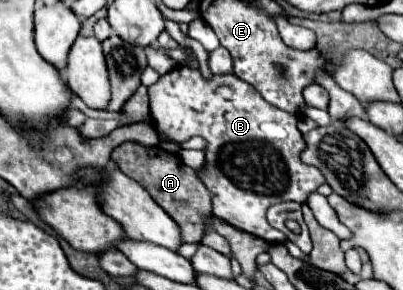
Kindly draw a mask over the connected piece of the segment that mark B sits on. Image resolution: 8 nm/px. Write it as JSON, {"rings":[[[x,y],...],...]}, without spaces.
{"rings":[[[175,67],[173,71],[161,75],[159,81],[149,87],[149,105],[155,125],[169,139],[189,139],[195,135],[207,139],[205,167],[201,169],[199,177],[213,195],[213,213],[233,227],[247,231],[267,243],[287,243],[287,237],[267,223],[267,209],[281,201],[307,203],[309,195],[325,183],[325,177],[317,167],[305,165],[299,159],[301,151],[305,149],[305,139],[297,129],[297,117],[267,103],[257,89],[235,75],[215,75],[211,81],[205,81],[199,71],[191,71],[187,67]]]}

